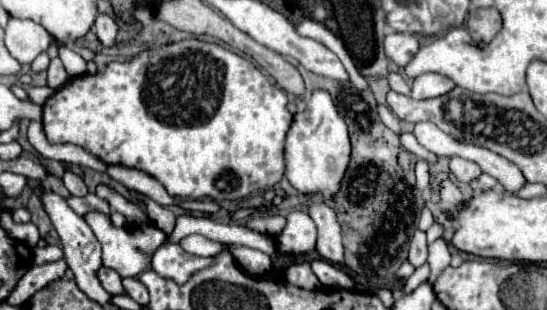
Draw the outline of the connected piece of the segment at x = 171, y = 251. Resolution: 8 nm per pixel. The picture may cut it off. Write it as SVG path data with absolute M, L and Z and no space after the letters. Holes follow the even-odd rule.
M163 243L153 255L151 269L157 275L161 275L165 279L171 279L171 281L175 281L179 285L187 283L187 279L191 279L191 275L195 271L207 269L215 261L215 257L197 257L197 255L189 255L189 253L183 255L179 251L181 247L175 247L175 245L177 243ZM171 275L177 275L177 277L171 277Z

